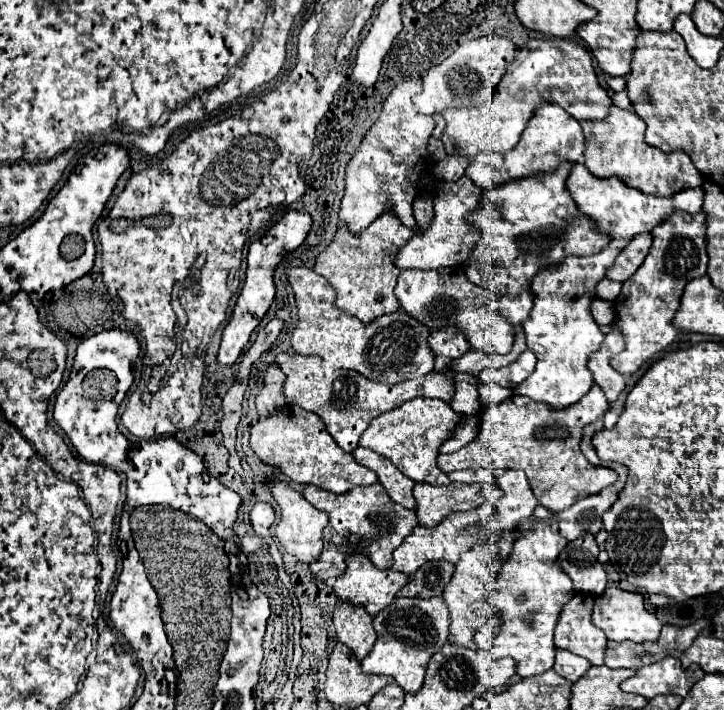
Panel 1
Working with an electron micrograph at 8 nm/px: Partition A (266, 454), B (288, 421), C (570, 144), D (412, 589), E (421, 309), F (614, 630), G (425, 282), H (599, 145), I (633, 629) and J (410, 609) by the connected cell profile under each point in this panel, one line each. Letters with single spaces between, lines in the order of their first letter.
A B
C
D
E G
F I
H
J

